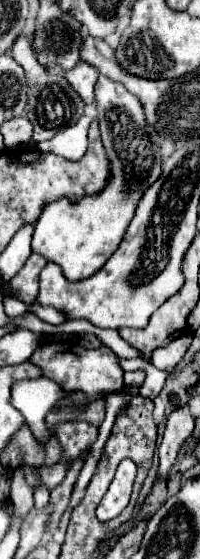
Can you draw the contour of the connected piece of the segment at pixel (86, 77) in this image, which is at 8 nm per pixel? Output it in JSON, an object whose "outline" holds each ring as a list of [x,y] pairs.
{"outline":[[[79,62],[75,68],[71,68],[69,72],[65,72],[65,78],[67,82],[73,86],[73,90],[81,96],[81,100],[85,104],[93,104],[95,102],[95,94],[93,94],[93,88],[95,88],[95,82],[97,82],[97,76],[99,76],[99,70],[89,66],[87,62]]]}

